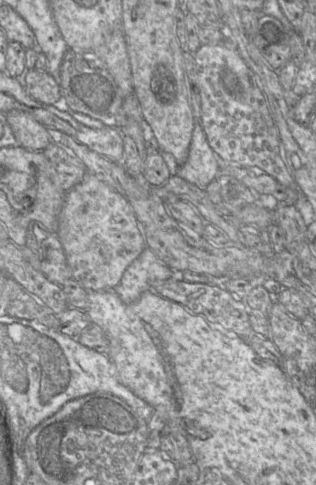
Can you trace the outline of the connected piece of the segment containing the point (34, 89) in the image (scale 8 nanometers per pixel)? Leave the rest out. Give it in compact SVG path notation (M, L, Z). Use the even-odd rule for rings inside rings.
M36 68L26 70L21 84L26 93L40 103L54 105L61 98L60 85L46 71Z

